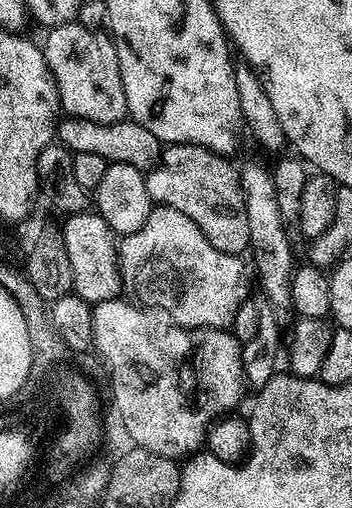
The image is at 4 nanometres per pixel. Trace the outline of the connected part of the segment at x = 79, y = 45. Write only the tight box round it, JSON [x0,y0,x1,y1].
[43,21,129,123]

